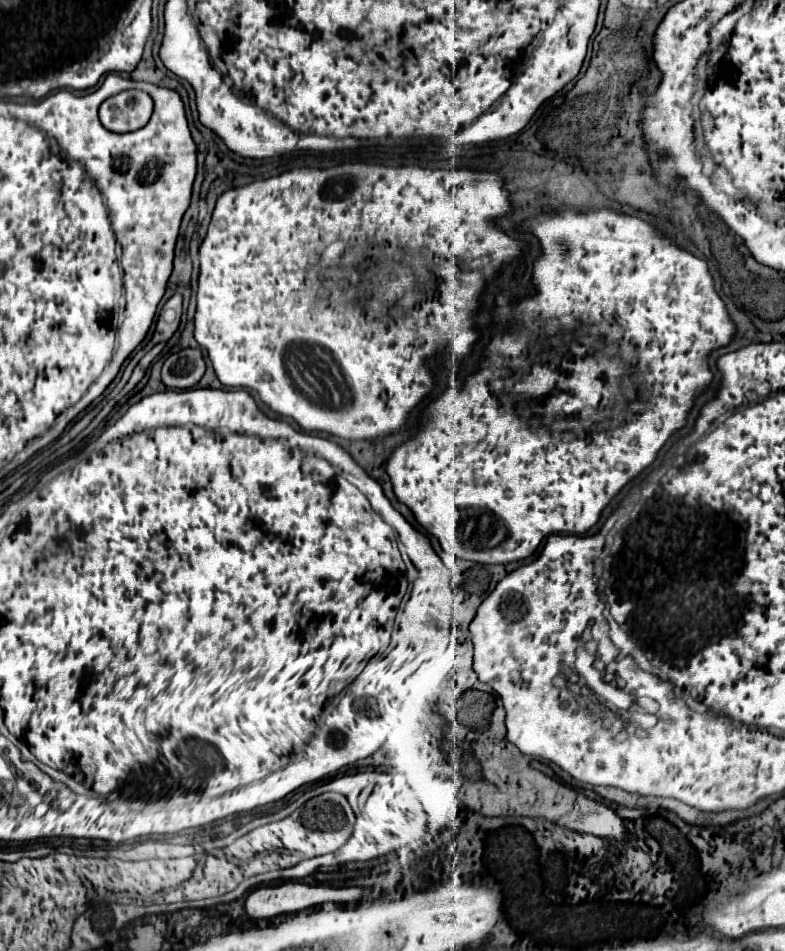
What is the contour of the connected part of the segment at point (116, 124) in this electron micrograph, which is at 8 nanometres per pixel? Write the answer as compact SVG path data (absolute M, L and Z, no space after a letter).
M142 90L120 92L100 106L100 122L110 132L132 132L148 124L152 98Z

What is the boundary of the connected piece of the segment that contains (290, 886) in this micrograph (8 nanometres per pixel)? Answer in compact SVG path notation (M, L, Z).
M285 881L278 886L262 886L256 888L246 898L246 912L250 918L272 918L280 914L300 912L310 906L318 906L324 902L350 902L364 896L364 892L350 890L348 896L338 900L336 888L330 886L308 886L301 881Z

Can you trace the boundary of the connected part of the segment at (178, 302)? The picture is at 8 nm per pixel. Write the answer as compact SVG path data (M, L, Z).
M174 294L162 308L156 324L156 332L152 336L152 342L166 342L172 338L172 334L178 330L182 320L182 294Z

